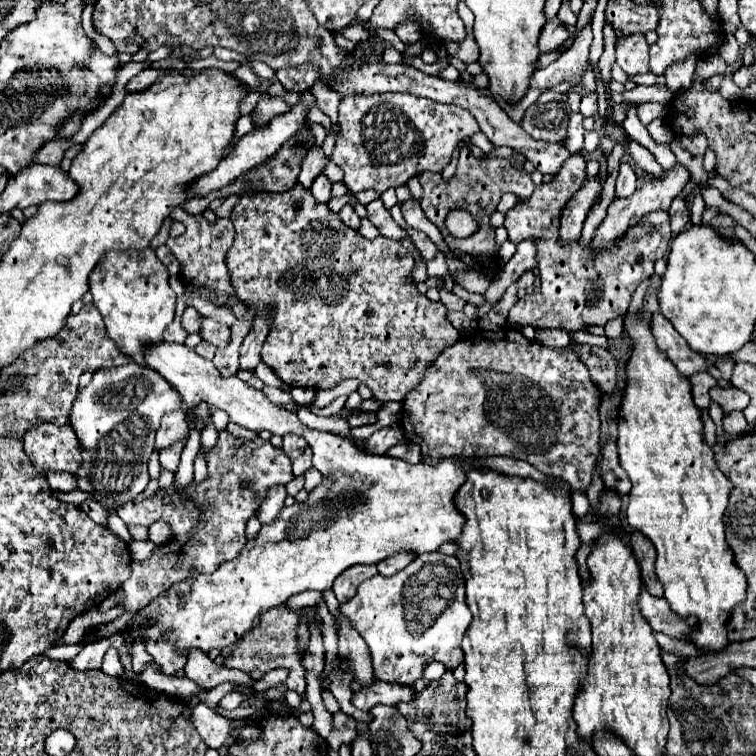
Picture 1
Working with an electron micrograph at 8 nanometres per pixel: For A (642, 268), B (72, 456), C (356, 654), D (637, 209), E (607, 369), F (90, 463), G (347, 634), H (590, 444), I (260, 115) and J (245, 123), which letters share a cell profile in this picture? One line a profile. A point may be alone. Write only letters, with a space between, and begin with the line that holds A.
A
B
C G
D
E
F
H
I
J

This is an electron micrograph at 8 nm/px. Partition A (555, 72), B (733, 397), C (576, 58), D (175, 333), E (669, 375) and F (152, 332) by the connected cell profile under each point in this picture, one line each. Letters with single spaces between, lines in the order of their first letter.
A C
B
D
E
F

